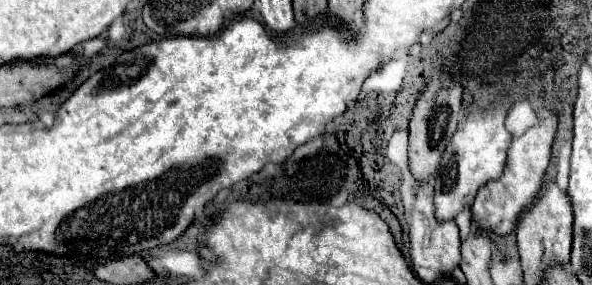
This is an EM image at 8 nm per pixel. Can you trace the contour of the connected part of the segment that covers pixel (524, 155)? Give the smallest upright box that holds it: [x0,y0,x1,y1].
[471,115,559,235]

